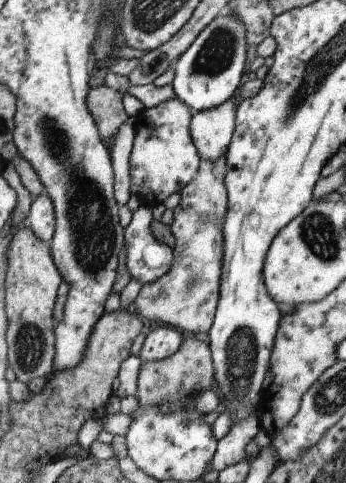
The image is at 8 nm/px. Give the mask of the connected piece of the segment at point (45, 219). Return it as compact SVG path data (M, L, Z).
M45 193L31 202L26 225L37 239L46 244L50 243L54 232L54 211L51 200Z

